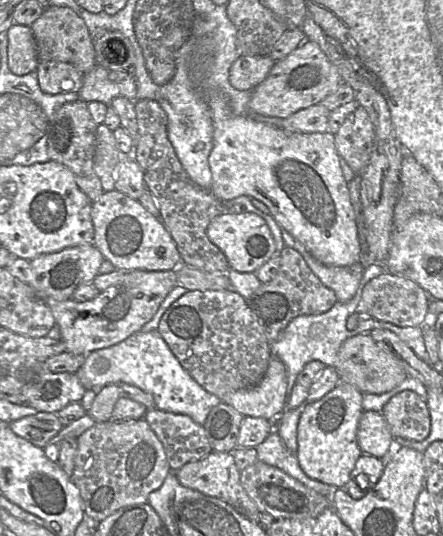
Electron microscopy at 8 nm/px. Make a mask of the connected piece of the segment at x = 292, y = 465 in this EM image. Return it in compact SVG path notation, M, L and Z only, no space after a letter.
M273 431L261 444L255 447L258 460L265 464L277 467L289 476L316 492L328 497L330 500L338 489L307 476L301 469L296 452L291 452L283 443L277 431Z

